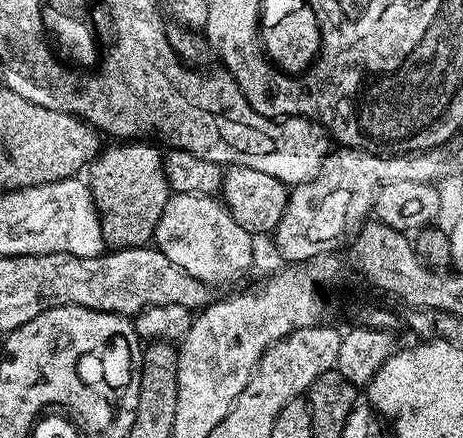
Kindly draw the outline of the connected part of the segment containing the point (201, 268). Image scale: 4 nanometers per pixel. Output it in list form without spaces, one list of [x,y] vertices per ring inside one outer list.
[[[173,193],[154,231],[153,243],[159,252],[207,286],[226,284],[242,276],[254,264],[255,237],[232,218],[221,199],[213,196]]]

